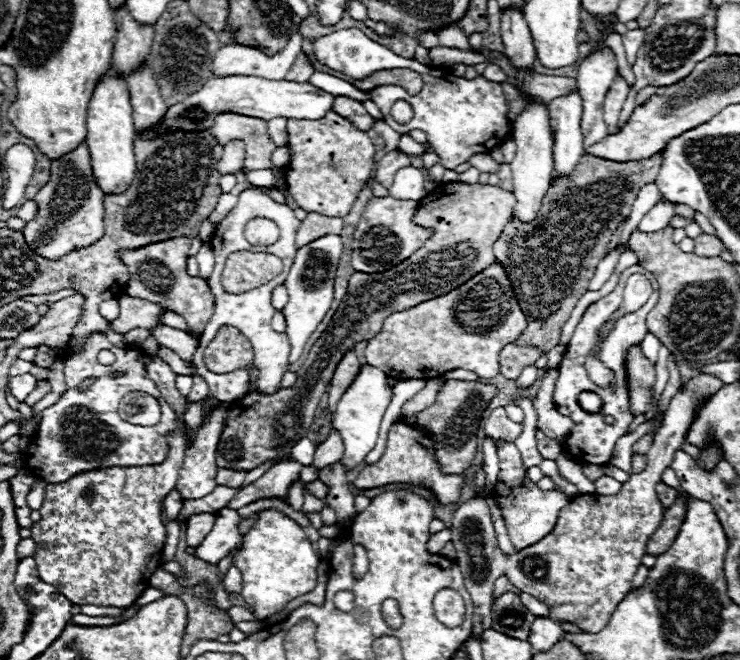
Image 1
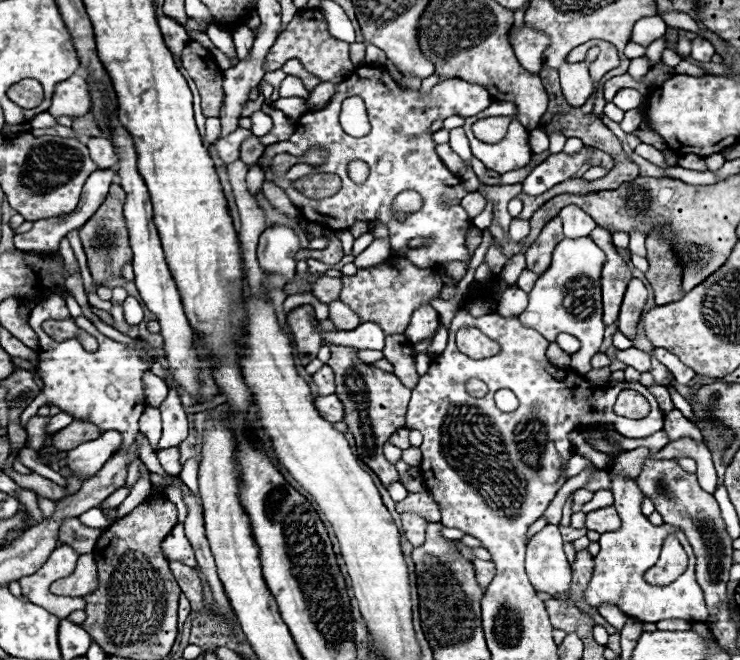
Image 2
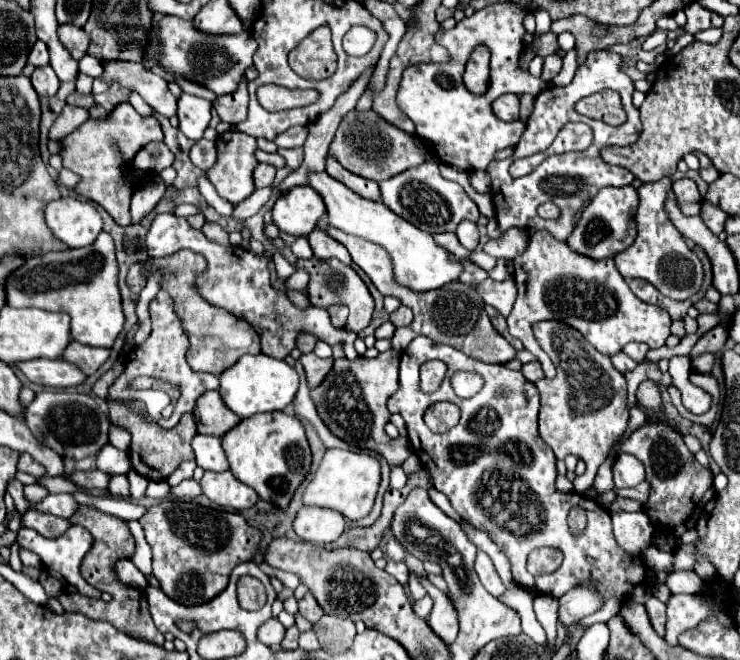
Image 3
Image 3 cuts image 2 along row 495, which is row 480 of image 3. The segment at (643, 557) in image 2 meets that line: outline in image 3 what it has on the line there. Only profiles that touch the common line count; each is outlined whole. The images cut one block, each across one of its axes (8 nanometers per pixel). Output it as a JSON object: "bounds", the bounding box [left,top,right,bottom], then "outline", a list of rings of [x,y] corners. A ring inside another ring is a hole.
{"bounds":[612,454,645,488],"outline":[[[620,454],[612,466],[616,488],[632,488],[645,479],[645,468],[630,454]]]}

